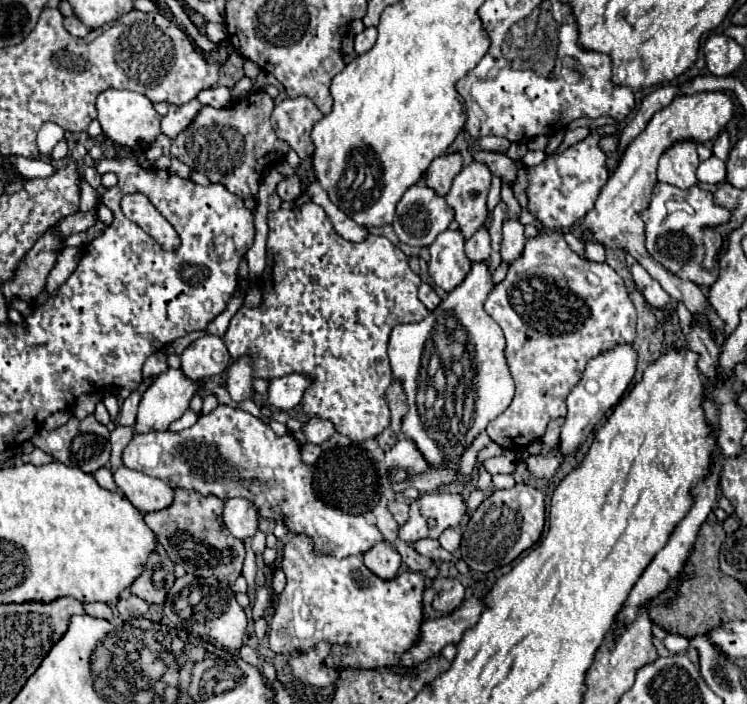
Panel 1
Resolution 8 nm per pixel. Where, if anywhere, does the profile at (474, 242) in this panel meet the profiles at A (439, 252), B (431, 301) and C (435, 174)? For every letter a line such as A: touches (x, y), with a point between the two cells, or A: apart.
A: touches (465, 252)
B: apart
C: apart

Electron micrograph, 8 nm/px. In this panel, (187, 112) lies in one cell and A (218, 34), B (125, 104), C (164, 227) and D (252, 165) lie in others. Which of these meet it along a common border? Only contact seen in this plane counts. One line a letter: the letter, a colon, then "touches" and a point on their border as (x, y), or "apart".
A: apart
B: touches (160, 125)
C: apart
D: touches (189, 123)

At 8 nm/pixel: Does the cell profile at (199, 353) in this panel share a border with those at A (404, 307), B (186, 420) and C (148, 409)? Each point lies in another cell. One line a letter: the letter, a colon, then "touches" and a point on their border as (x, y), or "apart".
A: touches (227, 348)
B: apart
C: touches (189, 378)

